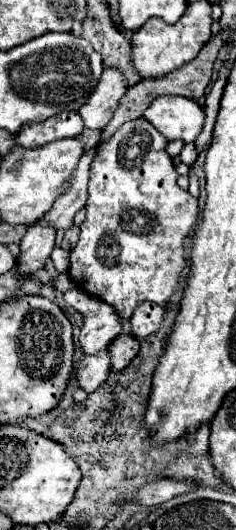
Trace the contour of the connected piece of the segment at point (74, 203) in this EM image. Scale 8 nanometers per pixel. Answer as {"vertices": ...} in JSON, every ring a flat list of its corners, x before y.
{"vertices":[[89,150,85,152,85,156,81,156,77,164,77,176,73,176,69,192,65,192,65,196,59,196,53,208,43,218,39,218,33,224,27,224,25,226,27,230,33,226,49,226,53,230,67,230,73,226,73,216,85,206,87,200,87,180,89,180,89,164,93,160,93,152,95,150]]}

